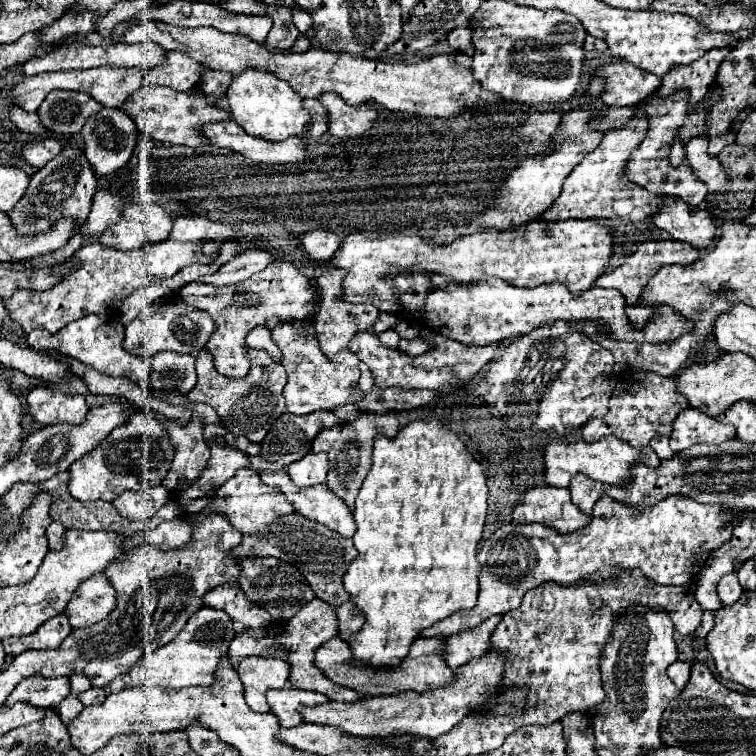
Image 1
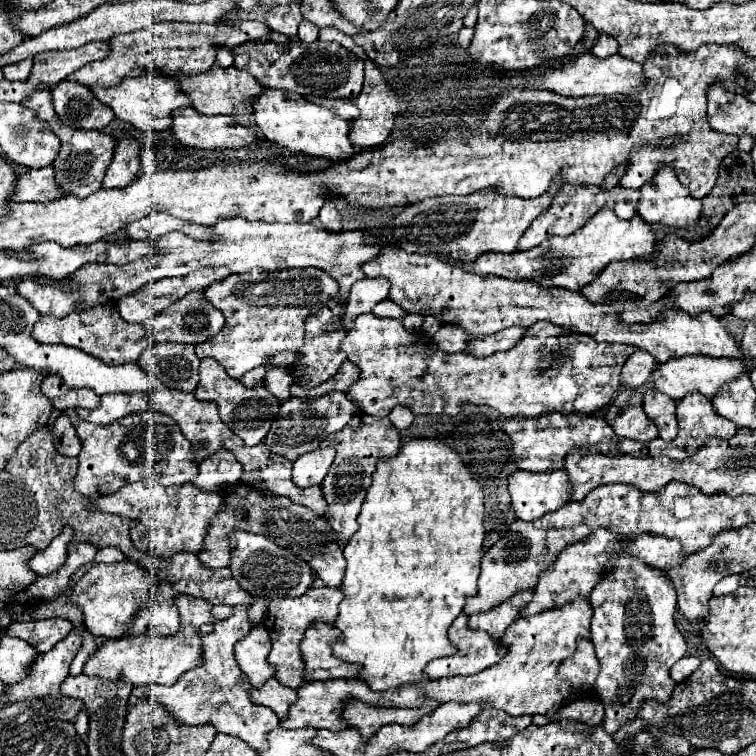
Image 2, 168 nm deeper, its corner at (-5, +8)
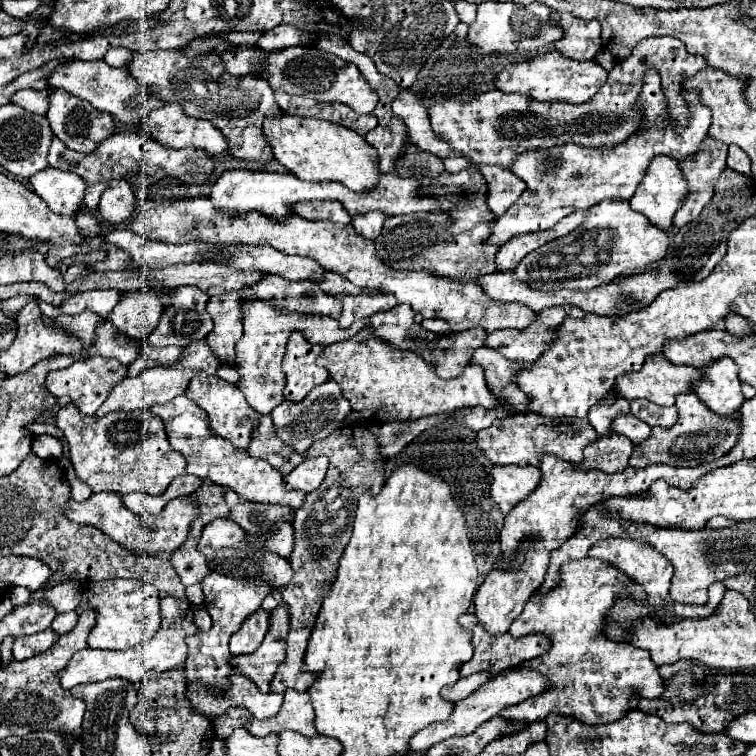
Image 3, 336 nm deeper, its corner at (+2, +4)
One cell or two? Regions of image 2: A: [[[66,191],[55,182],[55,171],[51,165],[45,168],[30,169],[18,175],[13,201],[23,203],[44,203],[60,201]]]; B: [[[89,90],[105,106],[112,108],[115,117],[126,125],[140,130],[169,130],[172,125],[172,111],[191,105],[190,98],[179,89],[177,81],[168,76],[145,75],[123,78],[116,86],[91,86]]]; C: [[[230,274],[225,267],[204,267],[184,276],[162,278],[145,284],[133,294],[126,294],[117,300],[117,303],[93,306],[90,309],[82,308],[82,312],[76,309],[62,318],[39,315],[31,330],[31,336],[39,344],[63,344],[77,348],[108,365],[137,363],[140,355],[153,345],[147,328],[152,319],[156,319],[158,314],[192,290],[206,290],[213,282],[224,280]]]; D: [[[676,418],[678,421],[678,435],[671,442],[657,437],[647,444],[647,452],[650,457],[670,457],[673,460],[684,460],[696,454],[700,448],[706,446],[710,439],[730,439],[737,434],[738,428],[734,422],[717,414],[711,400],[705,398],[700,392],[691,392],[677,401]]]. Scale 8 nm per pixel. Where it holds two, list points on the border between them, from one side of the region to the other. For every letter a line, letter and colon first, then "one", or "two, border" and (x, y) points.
A: one
B: one
C: two, border (117, 303), (117, 312), (124, 320), (146, 326)
D: one

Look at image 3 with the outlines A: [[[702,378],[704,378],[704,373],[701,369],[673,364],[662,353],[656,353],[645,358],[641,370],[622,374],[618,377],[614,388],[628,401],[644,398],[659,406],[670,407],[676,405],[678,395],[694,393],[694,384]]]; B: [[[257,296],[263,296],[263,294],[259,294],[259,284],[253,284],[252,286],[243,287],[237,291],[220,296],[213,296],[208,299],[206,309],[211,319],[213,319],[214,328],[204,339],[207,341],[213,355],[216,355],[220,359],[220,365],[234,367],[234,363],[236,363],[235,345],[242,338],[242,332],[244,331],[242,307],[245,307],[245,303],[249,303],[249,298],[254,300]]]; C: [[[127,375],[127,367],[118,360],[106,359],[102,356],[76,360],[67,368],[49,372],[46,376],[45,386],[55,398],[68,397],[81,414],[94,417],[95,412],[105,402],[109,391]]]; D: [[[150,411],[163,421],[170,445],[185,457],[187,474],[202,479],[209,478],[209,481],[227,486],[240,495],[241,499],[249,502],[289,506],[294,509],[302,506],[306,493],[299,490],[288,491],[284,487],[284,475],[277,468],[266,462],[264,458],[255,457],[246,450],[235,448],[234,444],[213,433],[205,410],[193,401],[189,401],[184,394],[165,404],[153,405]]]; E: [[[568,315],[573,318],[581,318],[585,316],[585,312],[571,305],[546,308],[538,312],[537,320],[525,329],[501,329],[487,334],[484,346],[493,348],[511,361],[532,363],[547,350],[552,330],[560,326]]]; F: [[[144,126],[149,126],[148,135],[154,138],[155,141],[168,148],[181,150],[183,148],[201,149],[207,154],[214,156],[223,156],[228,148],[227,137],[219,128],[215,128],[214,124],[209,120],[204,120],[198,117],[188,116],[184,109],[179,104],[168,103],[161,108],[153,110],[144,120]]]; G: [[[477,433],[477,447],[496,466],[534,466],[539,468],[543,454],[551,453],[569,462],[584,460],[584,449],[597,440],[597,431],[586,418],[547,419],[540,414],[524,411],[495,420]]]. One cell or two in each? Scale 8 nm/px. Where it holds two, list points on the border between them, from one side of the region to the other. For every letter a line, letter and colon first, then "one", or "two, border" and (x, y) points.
A: one
B: one
C: one
D: one
E: one
F: one
G: one

